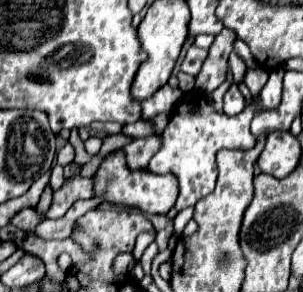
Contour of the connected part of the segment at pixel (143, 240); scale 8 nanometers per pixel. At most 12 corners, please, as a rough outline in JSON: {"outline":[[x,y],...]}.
{"outline":[[144,231],[136,239],[134,259],[142,257],[146,249],[154,239],[156,231]]}

